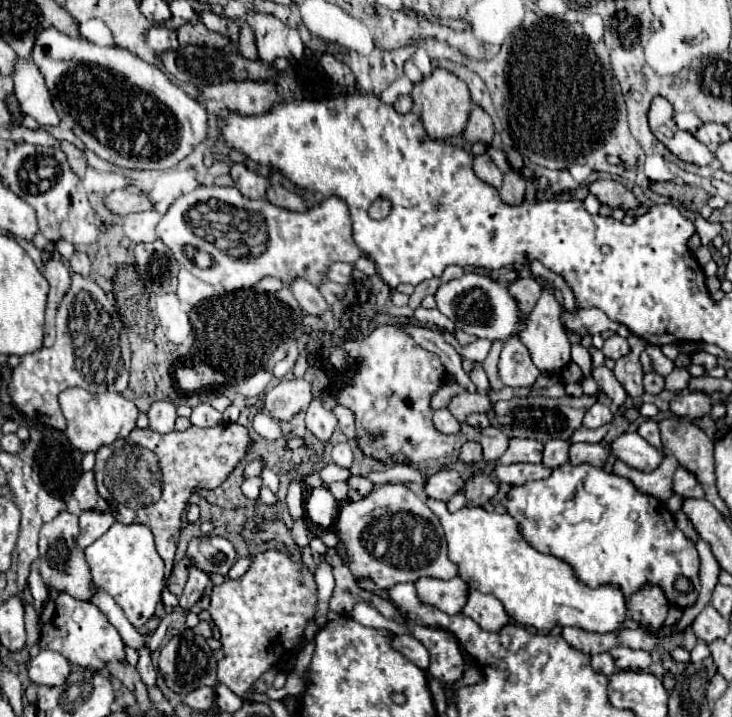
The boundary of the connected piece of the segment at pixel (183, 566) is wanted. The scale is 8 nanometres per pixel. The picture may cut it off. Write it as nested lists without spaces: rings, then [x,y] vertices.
[[[185,557],[185,559],[181,559],[175,567],[173,567],[173,571],[171,571],[171,575],[169,575],[169,579],[167,579],[167,589],[173,593],[173,595],[181,595],[183,593],[183,587],[185,587],[185,581],[187,581],[187,573],[189,573],[189,567],[191,567],[193,563],[191,563],[191,559],[189,557]]]

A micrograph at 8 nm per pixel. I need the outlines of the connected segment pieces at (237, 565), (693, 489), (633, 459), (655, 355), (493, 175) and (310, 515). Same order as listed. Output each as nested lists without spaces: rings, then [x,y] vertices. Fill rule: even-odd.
[[[245,557],[245,559],[237,559],[235,563],[233,563],[233,567],[229,569],[229,573],[227,573],[227,577],[229,579],[237,579],[237,577],[241,577],[245,571],[247,571],[247,567],[249,567],[249,559]]]
[[[679,467],[675,477],[673,477],[673,489],[675,493],[683,495],[683,497],[693,497],[693,499],[703,499],[705,497],[705,491],[703,491],[703,485],[699,483],[699,479],[687,471],[685,467]]]
[[[623,433],[621,437],[617,437],[611,443],[611,449],[613,449],[615,457],[619,457],[621,461],[625,461],[627,465],[631,465],[639,471],[653,471],[665,459],[663,451],[649,445],[637,433]]]
[[[649,345],[645,351],[649,353],[651,363],[653,363],[653,369],[655,369],[659,375],[667,377],[667,375],[675,369],[675,363],[673,363],[671,359],[667,359],[667,357],[661,353],[661,349],[659,349],[657,345]]]
[[[479,155],[479,157],[475,157],[473,169],[475,169],[475,175],[477,175],[479,179],[483,179],[485,183],[489,183],[491,187],[495,187],[495,189],[501,187],[501,183],[503,183],[503,173],[501,173],[499,167],[489,159],[489,155]]]
[[[313,489],[311,495],[307,497],[307,503],[305,503],[305,513],[307,513],[307,519],[313,523],[313,525],[319,525],[319,527],[329,527],[337,515],[337,509],[339,509],[339,503],[335,501],[335,497],[331,495],[329,489]]]

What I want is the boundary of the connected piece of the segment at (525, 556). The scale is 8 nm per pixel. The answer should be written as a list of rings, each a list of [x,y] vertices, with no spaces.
[[[427,499],[427,505],[439,517],[445,529],[449,561],[457,565],[459,577],[469,585],[469,589],[495,595],[503,603],[507,615],[517,623],[535,629],[571,625],[595,633],[619,631],[621,621],[627,617],[625,597],[619,587],[585,587],[575,579],[573,569],[565,561],[535,551],[519,535],[517,523],[511,515],[489,513],[483,507],[473,505],[451,513],[443,501],[433,499]]]

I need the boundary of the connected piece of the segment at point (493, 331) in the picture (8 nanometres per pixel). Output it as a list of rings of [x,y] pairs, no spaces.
[[[465,273],[461,279],[441,285],[435,293],[435,299],[437,299],[437,309],[443,315],[447,315],[451,321],[455,321],[457,329],[475,337],[485,337],[489,341],[495,339],[505,341],[509,335],[519,333],[523,327],[523,317],[517,309],[515,299],[507,293],[507,287],[503,287],[497,281],[491,281],[485,275]]]

